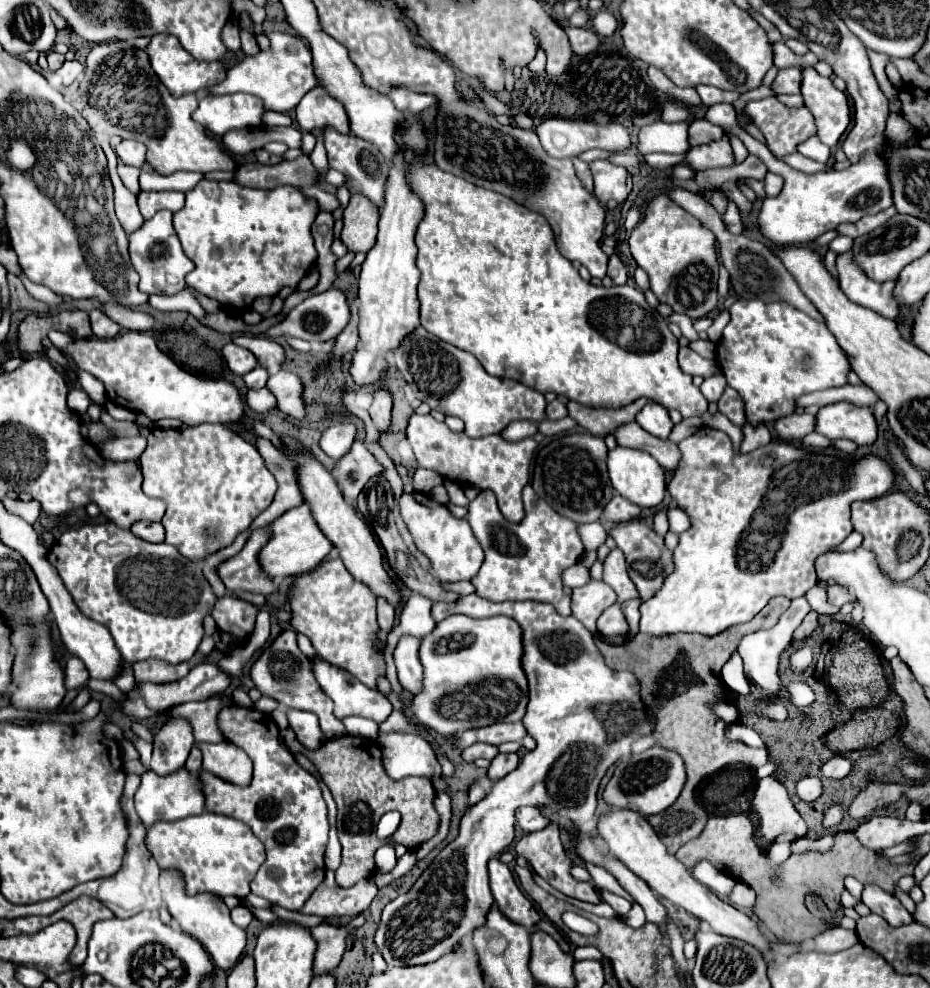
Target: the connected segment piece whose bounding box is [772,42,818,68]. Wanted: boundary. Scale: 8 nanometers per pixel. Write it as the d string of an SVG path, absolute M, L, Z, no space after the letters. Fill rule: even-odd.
M776 42L772 44L774 48L774 64L778 68L788 68L788 66L814 66L818 62L818 58L810 52L806 56L796 56L792 54L784 42Z

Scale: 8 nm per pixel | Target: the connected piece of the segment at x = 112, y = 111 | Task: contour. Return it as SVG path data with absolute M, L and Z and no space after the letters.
M150 37L137 38L134 46L122 40L110 40L100 42L92 48L86 58L84 80L80 82L80 96L86 104L86 120L98 132L146 144L146 160L158 174L168 176L178 170L234 170L234 160L220 150L214 138L206 136L204 128L198 126L198 122L192 120L192 112L198 106L198 96L186 94L184 100L174 98L150 68L146 50L140 50L149 42Z

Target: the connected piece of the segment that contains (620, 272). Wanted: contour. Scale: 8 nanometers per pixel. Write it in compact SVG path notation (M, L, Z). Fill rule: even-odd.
M612 254L610 256L610 264L608 264L608 276L612 278L612 282L614 284L626 284L628 280L628 270L623 264L620 262L620 258L616 256L616 254Z

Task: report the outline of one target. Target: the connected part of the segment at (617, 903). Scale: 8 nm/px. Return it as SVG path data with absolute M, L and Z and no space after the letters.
M600 892L602 894L602 900L606 900L620 916L624 916L624 914L628 914L630 912L630 908L632 908L632 904L630 902L626 902L624 898L618 898L616 894L612 894L612 892Z

